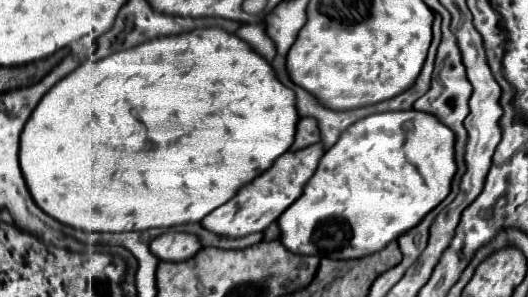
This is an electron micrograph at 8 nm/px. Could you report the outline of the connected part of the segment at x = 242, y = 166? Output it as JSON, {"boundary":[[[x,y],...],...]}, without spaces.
{"boundary":[[[217,27],[195,29],[183,35],[169,35],[167,39],[153,39],[151,43],[141,43],[139,47],[127,51],[117,51],[101,61],[85,61],[75,71],[71,71],[39,101],[39,105],[31,113],[21,133],[19,163],[35,203],[47,215],[55,217],[65,225],[89,233],[95,231],[119,233],[119,231],[143,231],[153,227],[173,227],[201,221],[213,209],[227,203],[243,185],[251,183],[257,175],[265,173],[273,165],[273,161],[291,147],[295,139],[297,121],[299,113],[295,91],[277,79],[273,67],[249,43],[243,43],[243,39],[239,39],[233,33],[227,33],[225,29]]]}

